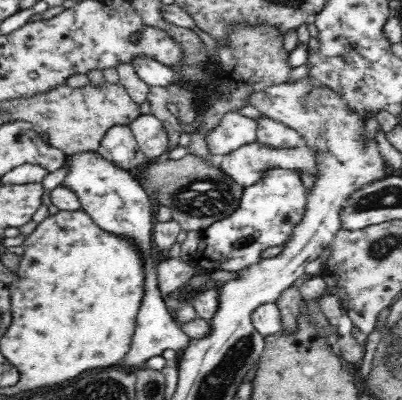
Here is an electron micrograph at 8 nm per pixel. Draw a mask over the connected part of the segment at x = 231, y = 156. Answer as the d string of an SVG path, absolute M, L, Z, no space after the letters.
M253 142L223 155L218 168L237 185L247 188L259 180L262 172L268 168L293 169L299 174L301 170L307 170L314 175L315 165L314 152L310 152L304 144L295 150L273 150Z

